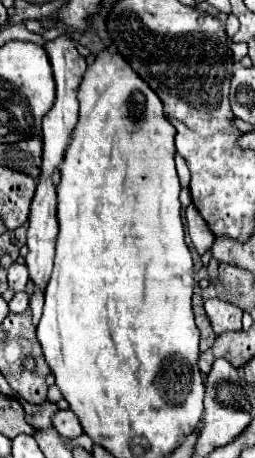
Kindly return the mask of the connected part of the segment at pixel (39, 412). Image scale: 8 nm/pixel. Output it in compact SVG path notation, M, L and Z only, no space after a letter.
M42 402L42 404L24 404L24 410L26 410L26 420L38 428L38 430L44 430L44 428L52 428L52 416L58 408L56 402Z

